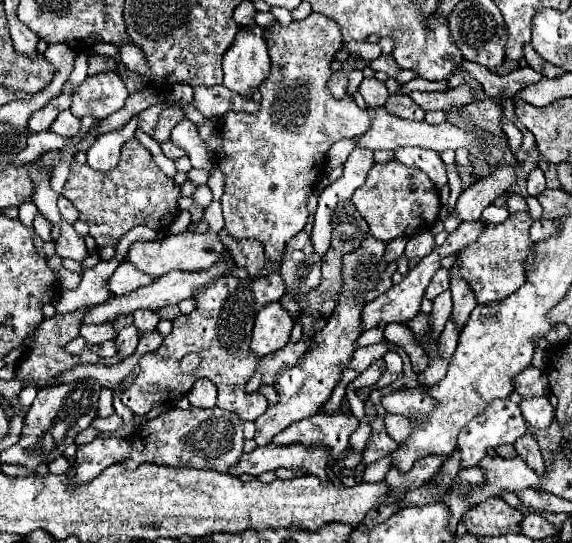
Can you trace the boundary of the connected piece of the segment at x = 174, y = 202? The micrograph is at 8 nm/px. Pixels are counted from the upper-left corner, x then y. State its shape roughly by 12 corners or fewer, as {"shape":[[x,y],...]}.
{"shape":[[136,138],[110,172],[70,160],[62,188],[100,260],[134,226],[166,230],[182,192]]}

